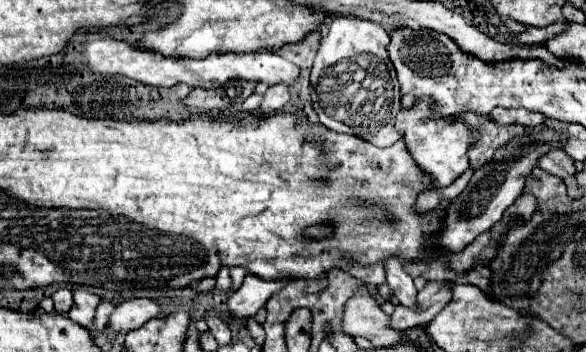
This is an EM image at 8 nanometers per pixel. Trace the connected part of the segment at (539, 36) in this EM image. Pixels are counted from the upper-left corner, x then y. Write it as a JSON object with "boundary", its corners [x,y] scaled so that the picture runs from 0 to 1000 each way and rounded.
{"boundary":[[[961,60],[961,65],[951,65],[951,71],[937,71],[937,77],[930,77],[930,82],[910,82],[910,77],[899,77],[899,88],[896,94],[886,94],[882,99],[882,116],[886,122],[892,122],[892,128],[920,128],[920,122],[930,122],[933,111],[940,111],[944,105],[944,94],[957,94],[961,82],[964,82],[964,71],[971,71],[968,60]]]}

